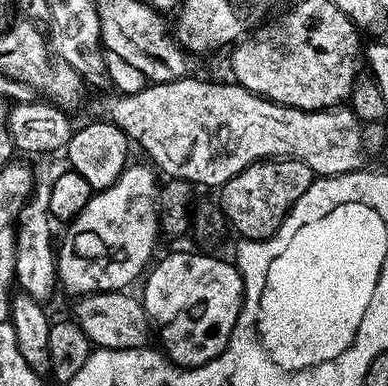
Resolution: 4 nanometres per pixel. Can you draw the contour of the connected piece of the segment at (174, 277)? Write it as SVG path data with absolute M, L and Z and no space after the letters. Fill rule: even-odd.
M175 251L157 263L146 272L147 284L143 287L141 302L157 332L157 339L163 342L163 354L176 367L200 367L213 361L231 342L231 334L239 320L243 308L243 274L234 262L226 263L215 255L194 255L191 251Z

